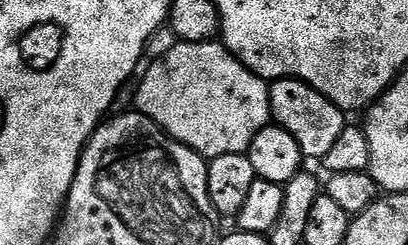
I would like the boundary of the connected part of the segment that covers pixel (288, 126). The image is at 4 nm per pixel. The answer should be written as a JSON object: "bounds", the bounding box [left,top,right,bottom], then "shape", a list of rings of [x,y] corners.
{"bounds":[269,78,347,162],"shape":[[[286,78],[269,84],[269,110],[276,127],[287,130],[299,142],[302,157],[321,162],[331,146],[339,140],[347,125],[346,113],[332,104],[323,93],[302,80]]]}

